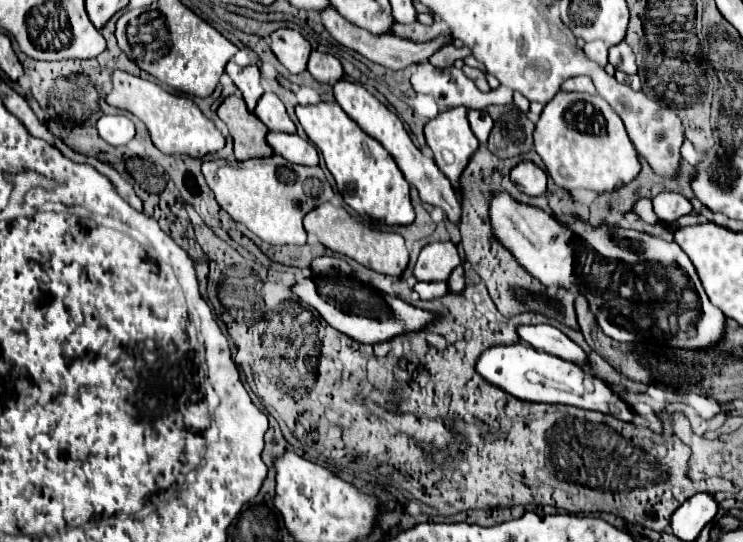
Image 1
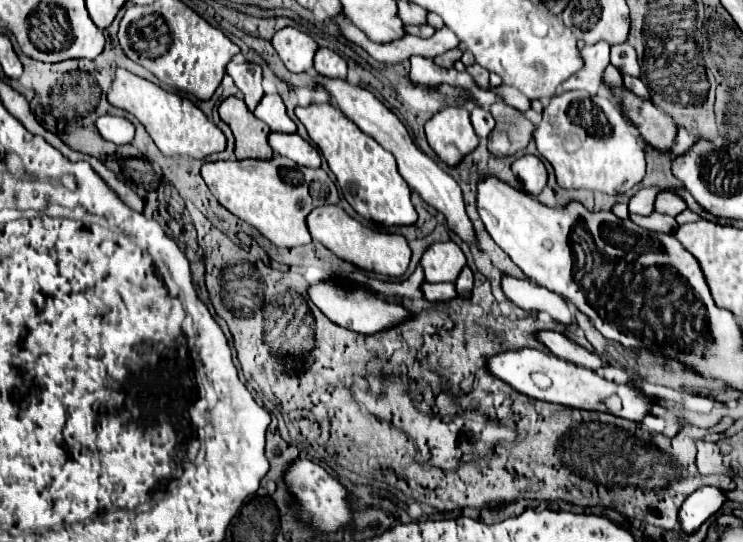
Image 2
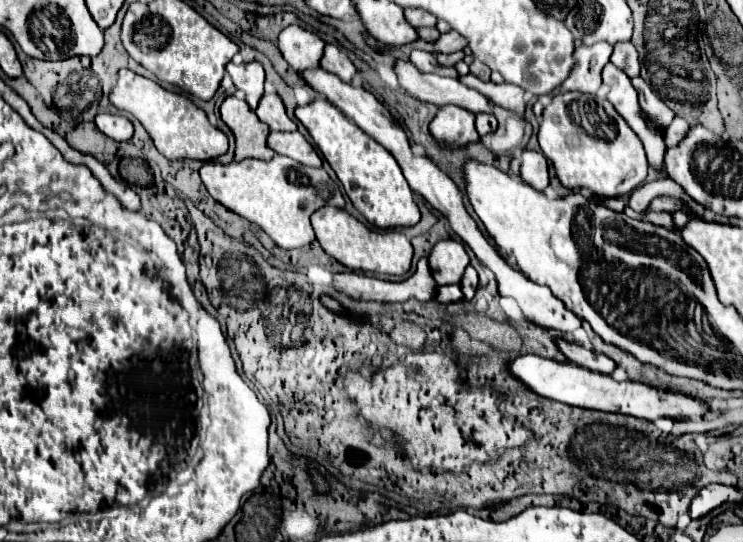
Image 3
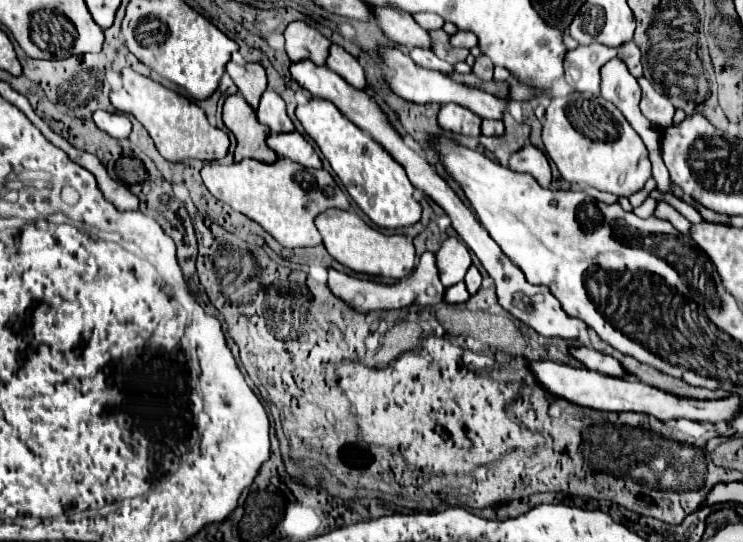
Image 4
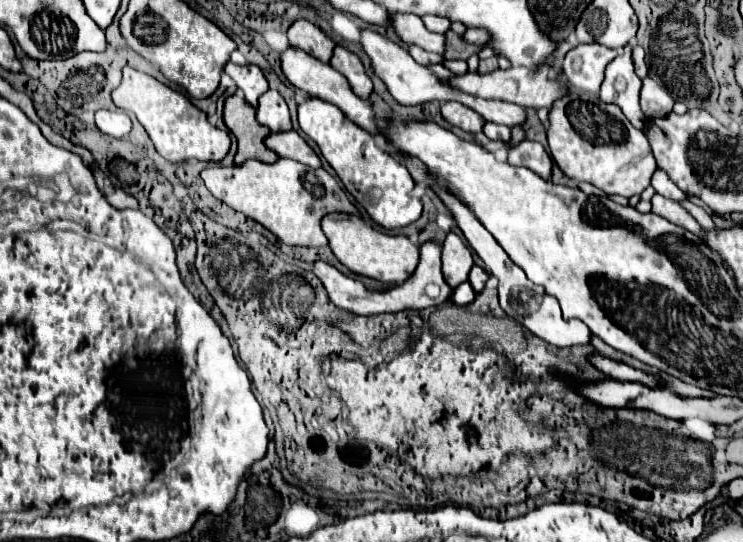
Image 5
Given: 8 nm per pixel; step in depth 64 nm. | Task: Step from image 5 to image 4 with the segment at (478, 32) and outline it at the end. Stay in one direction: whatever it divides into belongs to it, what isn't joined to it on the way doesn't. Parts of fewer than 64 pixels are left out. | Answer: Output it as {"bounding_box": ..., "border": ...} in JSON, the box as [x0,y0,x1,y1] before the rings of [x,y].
{"bounding_box":[450,30,478,48],"border":[[[462,30],[458,34],[454,34],[450,42],[456,48],[474,48],[474,46],[478,46],[478,38],[472,36],[472,32],[462,32]]]}

